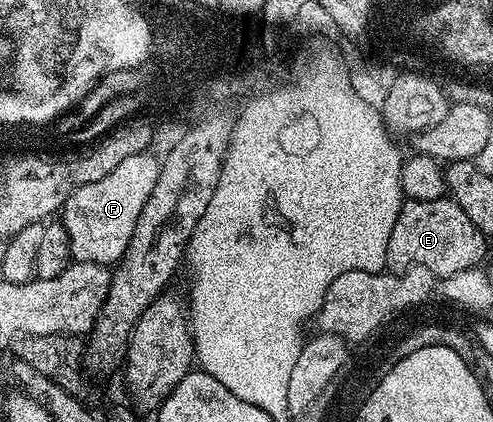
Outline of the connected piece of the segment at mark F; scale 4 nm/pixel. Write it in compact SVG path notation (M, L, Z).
M147 152L128 156L104 176L92 184L84 184L75 190L74 195L66 201L60 211L60 225L70 237L70 257L75 262L91 262L107 268L121 263L122 253L128 248L136 220L156 188L159 159Z

